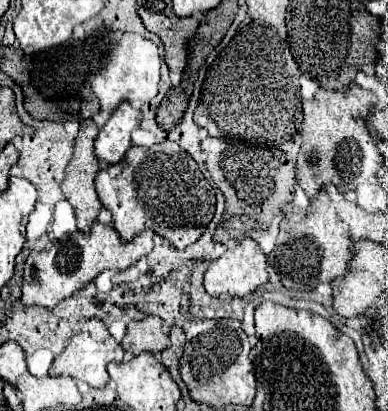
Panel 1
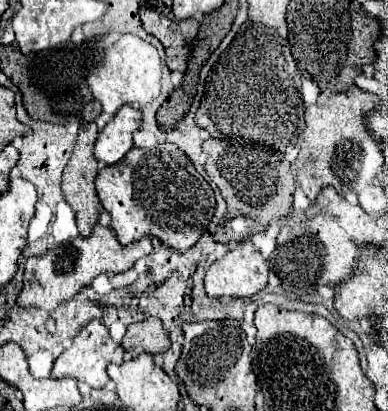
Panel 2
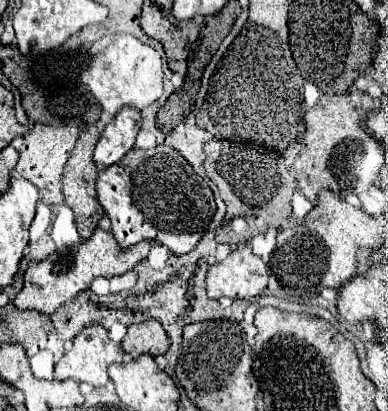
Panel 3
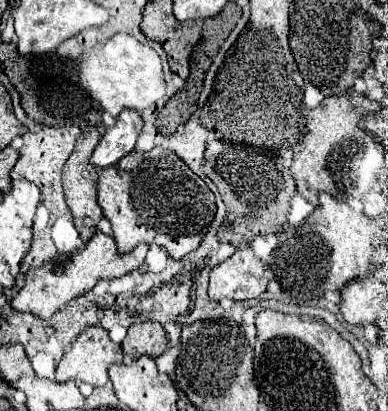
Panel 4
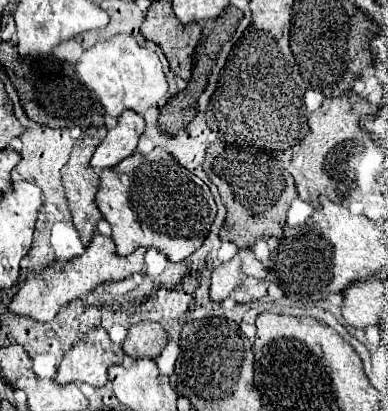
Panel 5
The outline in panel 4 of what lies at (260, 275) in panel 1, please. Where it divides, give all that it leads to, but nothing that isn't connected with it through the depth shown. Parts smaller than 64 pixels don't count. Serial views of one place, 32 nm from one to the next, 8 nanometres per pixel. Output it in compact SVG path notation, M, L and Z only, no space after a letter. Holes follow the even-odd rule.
M250 246L238 248L232 258L210 272L210 298L222 300L256 300L266 292L266 268L254 256Z

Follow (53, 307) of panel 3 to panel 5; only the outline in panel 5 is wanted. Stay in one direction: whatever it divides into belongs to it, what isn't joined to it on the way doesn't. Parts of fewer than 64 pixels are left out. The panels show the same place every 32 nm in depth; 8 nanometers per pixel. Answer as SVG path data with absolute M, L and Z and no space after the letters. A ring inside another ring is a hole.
M94 234L90 244L86 246L86 252L80 258L70 260L70 262L56 260L42 272L30 272L24 286L18 290L18 294L14 296L14 300L10 302L8 308L10 308L10 312L14 312L18 316L28 316L36 322L48 322L58 314L58 310L64 304L92 292L98 284L122 280L134 272L140 272L142 264L144 264L144 254L146 254L146 248L138 248L134 254L120 258L120 256L116 256L114 242L110 238Z

